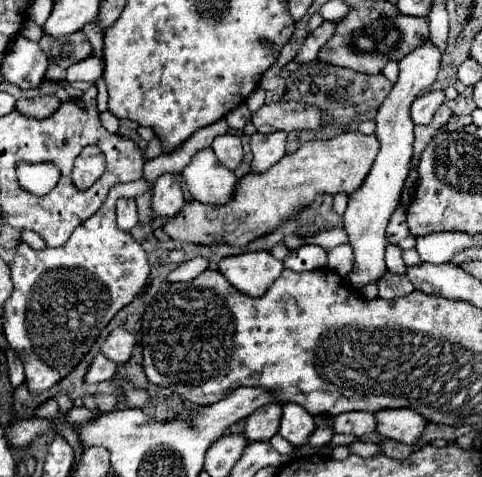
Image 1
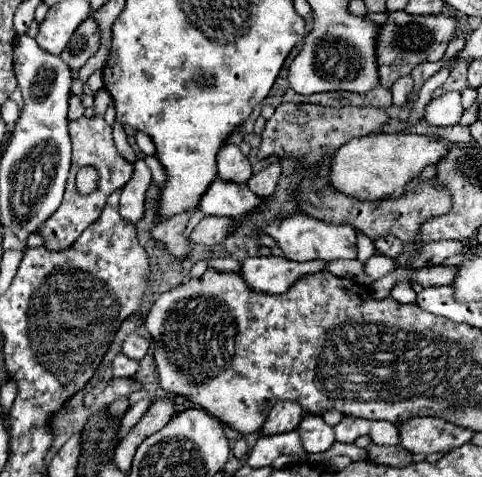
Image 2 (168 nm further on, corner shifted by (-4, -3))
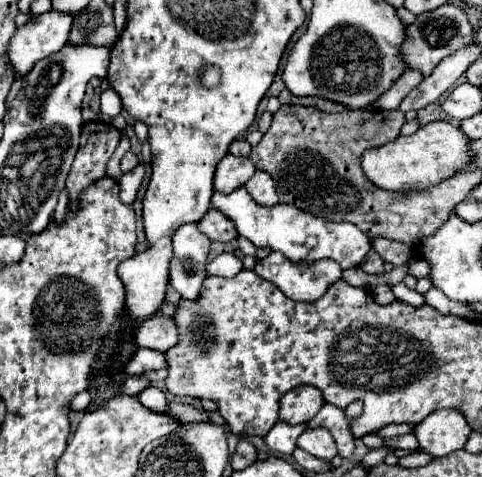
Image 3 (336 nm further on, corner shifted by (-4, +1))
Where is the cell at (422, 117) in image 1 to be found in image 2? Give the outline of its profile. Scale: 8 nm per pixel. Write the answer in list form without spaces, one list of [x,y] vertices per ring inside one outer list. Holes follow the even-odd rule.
[[[447,92],[433,98],[425,110],[425,120],[433,126],[457,126],[465,108],[461,102],[461,92]]]

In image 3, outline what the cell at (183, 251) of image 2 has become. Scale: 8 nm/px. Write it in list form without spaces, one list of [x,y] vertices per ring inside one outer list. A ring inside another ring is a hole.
[[[183,224],[173,234],[173,258],[169,264],[169,282],[181,298],[195,300],[205,274],[209,238],[199,232],[197,224]]]

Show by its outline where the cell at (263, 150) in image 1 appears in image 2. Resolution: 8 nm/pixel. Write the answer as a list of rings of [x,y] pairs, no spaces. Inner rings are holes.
[[[271,162],[267,168],[263,168],[261,172],[253,174],[251,180],[247,182],[247,186],[251,188],[251,192],[255,192],[261,198],[271,198],[275,194],[277,182],[281,176],[281,164],[279,162]]]

